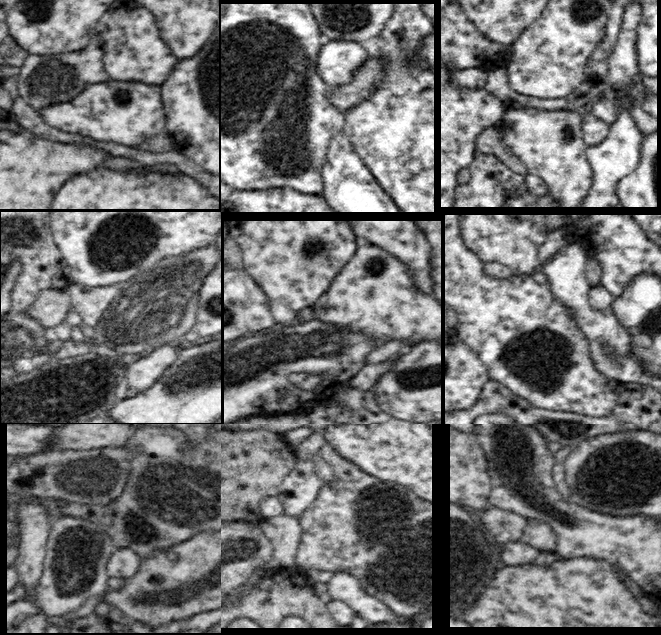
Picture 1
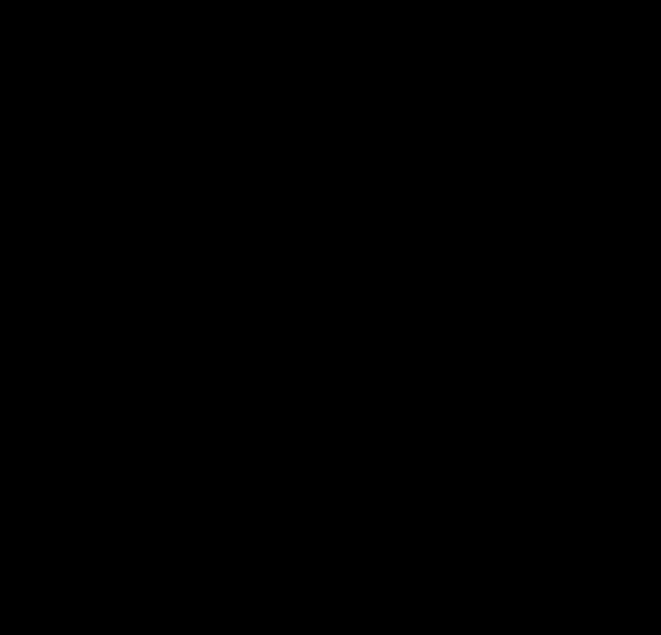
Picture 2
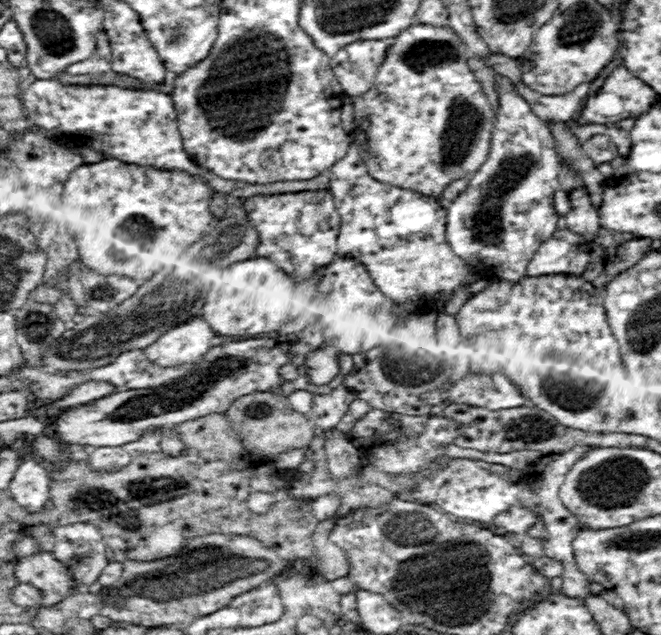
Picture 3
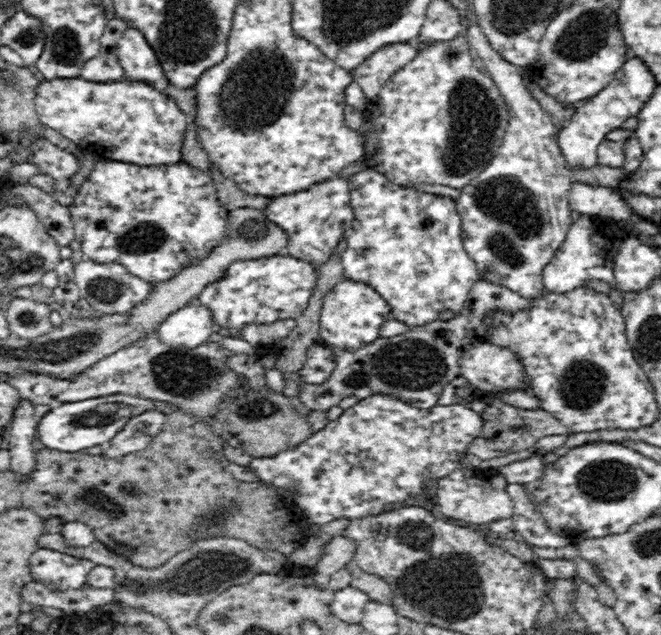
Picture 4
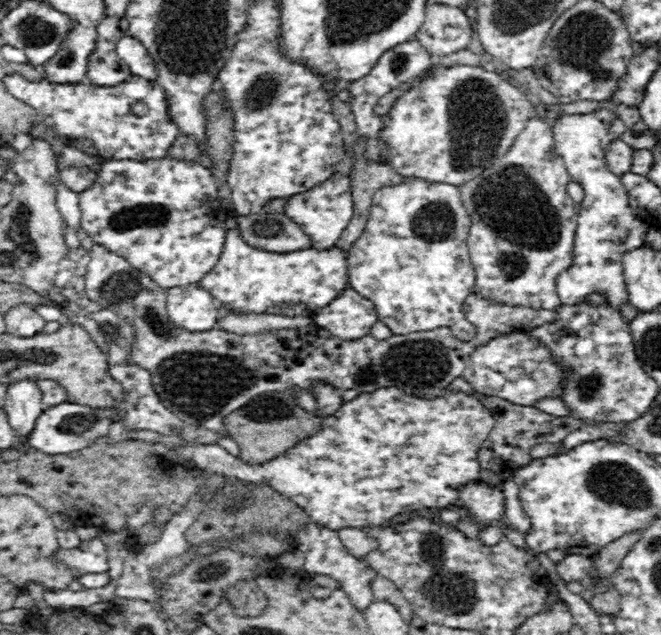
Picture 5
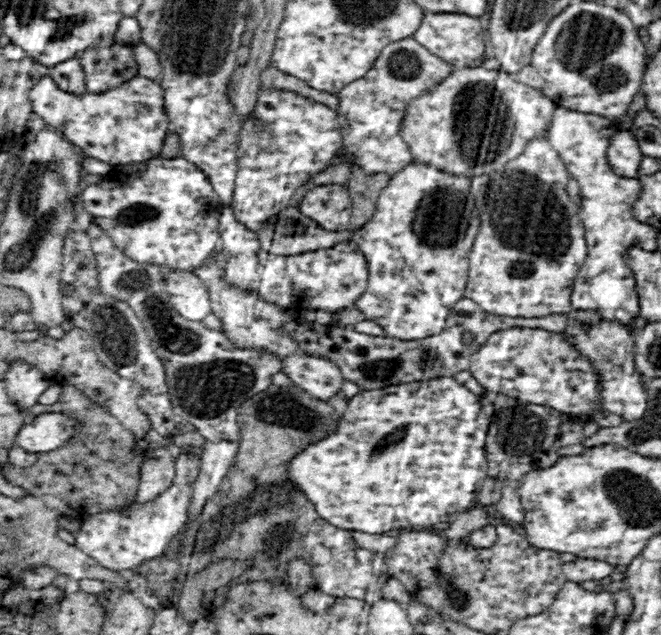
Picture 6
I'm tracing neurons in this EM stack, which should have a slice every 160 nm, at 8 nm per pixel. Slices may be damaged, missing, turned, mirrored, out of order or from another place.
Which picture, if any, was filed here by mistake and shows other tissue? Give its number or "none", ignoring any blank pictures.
none

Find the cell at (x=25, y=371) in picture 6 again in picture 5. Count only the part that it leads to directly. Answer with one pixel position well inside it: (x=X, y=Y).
(x=24, y=406)

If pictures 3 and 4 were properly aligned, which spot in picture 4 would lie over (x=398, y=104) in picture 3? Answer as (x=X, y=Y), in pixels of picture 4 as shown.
(x=404, y=106)

